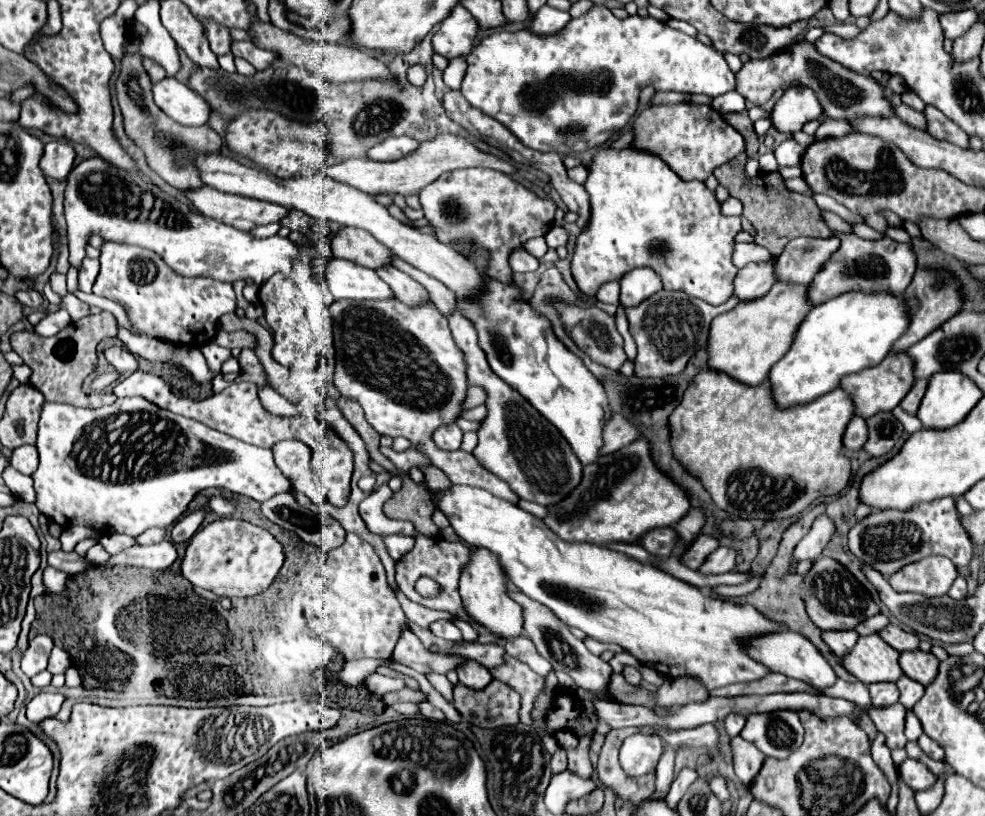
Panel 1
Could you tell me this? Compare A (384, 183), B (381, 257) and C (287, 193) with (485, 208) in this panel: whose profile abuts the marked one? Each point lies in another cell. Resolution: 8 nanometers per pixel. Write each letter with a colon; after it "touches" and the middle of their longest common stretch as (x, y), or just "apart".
A: touches (461, 168)
B: apart
C: touches (440, 239)

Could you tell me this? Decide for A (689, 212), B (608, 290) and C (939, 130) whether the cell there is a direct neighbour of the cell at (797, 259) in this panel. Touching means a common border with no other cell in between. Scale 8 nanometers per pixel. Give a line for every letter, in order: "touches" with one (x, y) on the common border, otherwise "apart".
A: apart
B: apart
C: apart

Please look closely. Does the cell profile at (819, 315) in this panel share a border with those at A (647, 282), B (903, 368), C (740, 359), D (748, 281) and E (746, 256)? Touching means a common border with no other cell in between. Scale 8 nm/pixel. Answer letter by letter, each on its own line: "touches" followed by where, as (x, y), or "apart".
A: apart
B: touches (861, 370)
C: touches (790, 344)
D: apart
E: apart

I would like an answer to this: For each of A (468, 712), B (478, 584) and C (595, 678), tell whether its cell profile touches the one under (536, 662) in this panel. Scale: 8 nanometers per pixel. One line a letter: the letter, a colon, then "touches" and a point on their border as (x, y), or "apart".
A: apart
B: touches (514, 637)
C: touches (538, 651)

